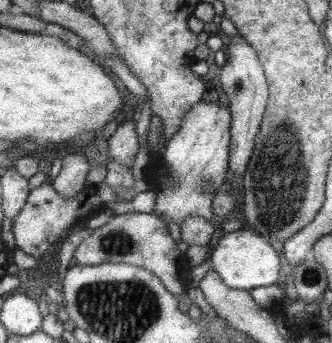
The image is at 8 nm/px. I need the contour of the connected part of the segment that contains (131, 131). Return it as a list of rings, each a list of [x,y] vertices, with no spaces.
[[[124,119],[108,138],[107,156],[111,157],[113,162],[125,164],[129,167],[133,164],[134,156],[139,150],[134,123],[133,119]]]

